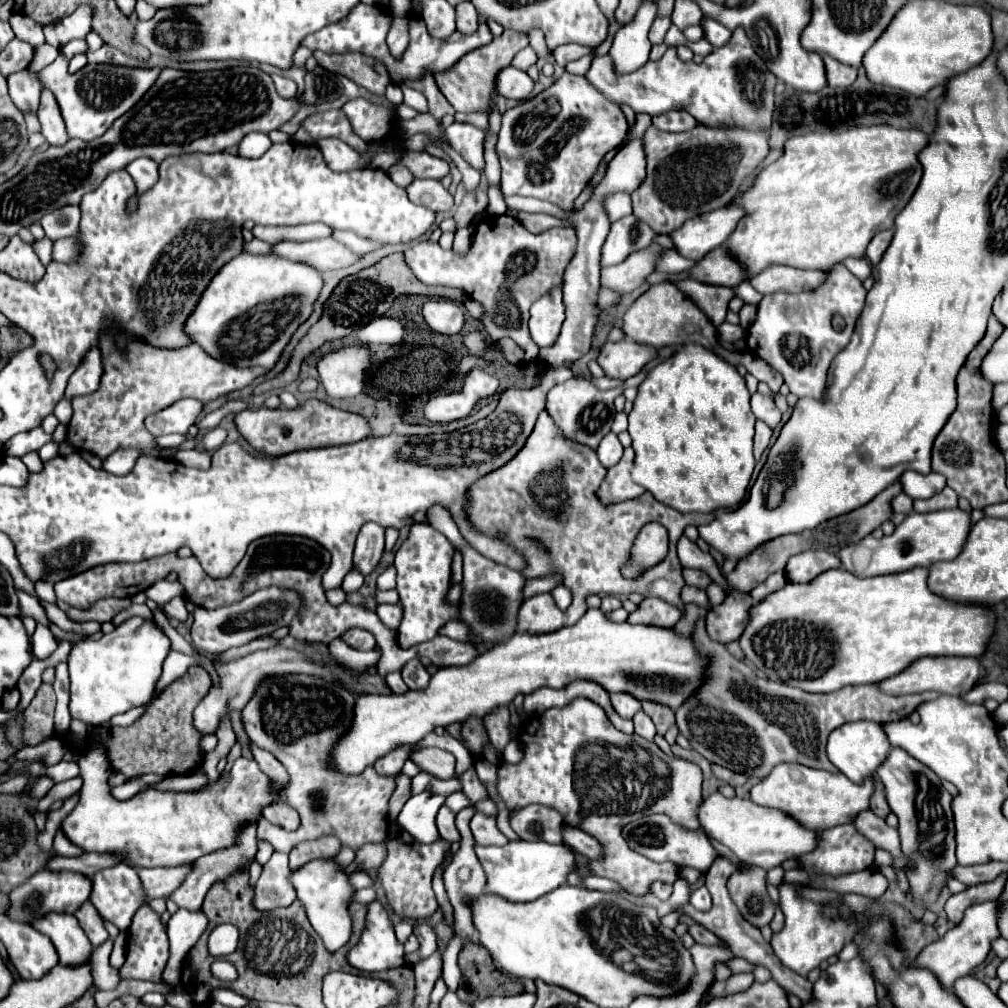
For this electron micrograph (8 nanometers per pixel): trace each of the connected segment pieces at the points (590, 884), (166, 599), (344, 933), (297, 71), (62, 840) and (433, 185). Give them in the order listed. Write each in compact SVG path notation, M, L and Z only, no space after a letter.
M589 876L582 879L582 887L602 892L618 892L621 890L621 887L617 883L597 876Z
M156 581L152 587L148 587L146 591L146 597L152 599L160 609L170 603L174 597L182 597L184 595L184 587L178 583L178 581Z
M312 859L306 865L294 869L290 873L290 883L296 891L296 899L302 903L310 925L320 935L324 947L334 953L344 947L352 935L352 917L350 917L350 903L354 901L354 887L350 885L348 873L334 861L334 859Z
M292 67L292 69L286 69L286 71L276 71L276 73L292 79L292 81L296 81L298 91L302 91L302 87L304 87L304 73L306 73L304 67Z
M58 829L58 833L56 833L56 839L54 839L54 843L58 843L58 853L60 855L68 855L68 857L76 857L76 855L80 855L82 853L82 849L78 849L78 847L74 847L68 839L66 839L66 835L62 835L62 829Z
M414 179L406 187L408 199L416 205L424 205L430 211L448 211L454 203L452 195L434 179Z

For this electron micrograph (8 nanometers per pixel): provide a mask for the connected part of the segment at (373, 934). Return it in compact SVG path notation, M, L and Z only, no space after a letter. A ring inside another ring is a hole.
M374 901L368 907L366 929L360 943L348 953L348 963L366 973L404 965L404 945L394 935L388 909L380 901Z

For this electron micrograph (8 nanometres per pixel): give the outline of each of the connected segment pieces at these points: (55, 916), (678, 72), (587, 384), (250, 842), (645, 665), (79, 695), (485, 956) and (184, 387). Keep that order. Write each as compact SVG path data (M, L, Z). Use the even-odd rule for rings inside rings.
M52 911L44 917L36 917L30 925L50 937L60 955L60 963L82 965L88 961L92 945L74 915Z
M742 29L732 33L732 39L712 51L700 65L694 61L680 61L676 49L670 47L660 61L648 61L644 67L630 75L614 75L610 55L594 57L586 73L590 83L614 103L626 103L636 113L660 115L672 109L688 111L698 123L706 127L742 127L748 131L770 129L774 113L774 85L776 77L768 71L766 63L752 49L750 39Z
M570 379L562 385L556 385L548 393L548 403L546 409L556 421L556 425L564 431L568 439L576 439L578 443L584 443L592 449L598 447L600 439L610 431L616 409L614 409L614 399L620 395L622 389L612 389L612 391L600 391L590 379ZM596 419L598 419L598 429L596 429Z
M252 825L252 827L244 827L244 829L240 831L240 835L238 835L238 845L234 845L234 847L230 847L230 849L214 851L214 853L210 853L210 855L200 857L198 861L194 861L194 863L192 863L192 865L194 865L194 871L192 871L192 873L184 879L184 883L170 895L170 899L176 901L178 907L182 907L182 909L200 911L202 901L204 901L204 895L208 893L208 889L210 889L216 881L222 881L222 879L234 875L236 871L244 869L244 867L254 859L254 855L256 855L256 843L258 843L258 839L256 839L256 827L254 827L254 825Z
M588 609L586 615L572 627L562 627L552 633L516 633L510 641L484 649L472 663L462 667L446 667L438 669L430 685L422 691L406 691L402 695L360 695L356 699L354 723L350 731L334 745L334 767L338 771L356 775L362 767L372 765L378 757L386 755L398 745L418 743L436 727L448 727L450 723L464 721L472 717L484 717L486 713L510 705L514 697L530 695L540 687L562 689L574 679L590 679L604 687L608 693L630 693L638 701L652 701L666 705L670 709L678 709L690 693L702 687L702 679L706 677L708 659L694 647L692 637L682 637L676 629L662 629L654 625L630 625L630 623L614 623L610 621L602 609Z
M134 617L114 627L112 633L98 641L86 639L72 647L68 657L70 669L70 715L88 725L102 725L114 715L152 701L162 663L170 653L170 639L154 621Z
M470 941L464 945L458 955L458 965L470 991L480 999L492 995L516 995L524 991L524 985L518 979L512 979L494 967L490 953L478 943Z
M110 335L102 339L102 363L104 375L100 389L86 397L76 397L72 401L74 417L68 427L68 443L76 451L90 451L106 459L116 449L152 449L154 437L144 429L146 415L162 411L170 403L184 397L194 397L202 403L214 401L232 391L244 389L260 375L266 375L266 367L234 367L214 359L202 351L196 343L182 349L158 349L148 343L134 341L128 343L126 355L114 347Z

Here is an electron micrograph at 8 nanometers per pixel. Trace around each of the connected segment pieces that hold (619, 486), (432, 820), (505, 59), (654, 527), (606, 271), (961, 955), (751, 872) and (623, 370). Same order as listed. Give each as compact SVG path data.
M624 449L620 463L616 463L614 467L608 469L608 475L604 477L604 481L596 493L600 497L602 505L614 505L614 503L630 501L630 499L634 499L646 491L642 485L636 485L630 479L632 461L634 461L634 451Z
M422 791L410 797L398 815L402 829L408 831L420 843L438 841L440 833L436 827L436 813L444 805L444 801L444 795L434 795L430 791Z
M504 31L500 37L492 39L488 45L470 51L468 55L464 55L456 67L450 67L450 71L442 71L442 73L434 73L436 85L438 89L444 93L444 97L448 99L448 103L456 109L456 111L464 111L464 113L472 113L472 111L480 111L480 109L488 109L490 99L494 95L494 81L496 81L496 73L510 65L510 61L514 59L514 55L524 49L528 45L528 39L524 33L520 31Z
M660 523L646 524L632 545L628 561L622 565L622 577L636 579L646 569L658 565L668 553L668 532Z
M652 243L648 249L642 249L634 255L630 255L626 261L614 265L614 267L604 267L602 269L602 285L630 293L642 283L646 283L646 277L656 271L656 261L662 255L662 247L658 243Z
M998 901L978 903L978 905L968 907L964 911L962 921L956 927L952 927L940 941L924 947L924 951L914 961L914 965L934 971L934 975L938 975L940 983L946 989L952 989L952 985L958 977L968 975L974 967L978 967L986 961L986 957L992 949L992 941L998 939L998 937L1000 937L1000 931L998 931Z
M738 869L734 875L730 875L726 887L734 905L746 921L750 921L754 927L770 925L776 905L766 891L766 869Z
M630 339L618 343L606 341L598 355L598 365L606 371L608 377L626 381L640 373L640 369L656 355L658 355L656 347L644 347L642 343L634 343Z

